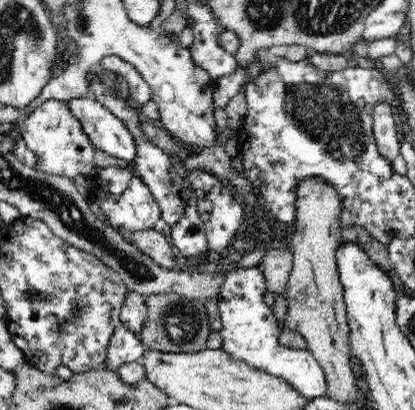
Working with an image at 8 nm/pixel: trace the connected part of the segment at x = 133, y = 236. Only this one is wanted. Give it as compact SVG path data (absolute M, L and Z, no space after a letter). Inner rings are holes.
M122 228L116 229L120 232L126 241L129 241L145 255L150 256L154 263L168 270L179 269L183 261L179 261L172 250L170 243L162 232L154 230L154 228L145 229L140 232L128 232Z

